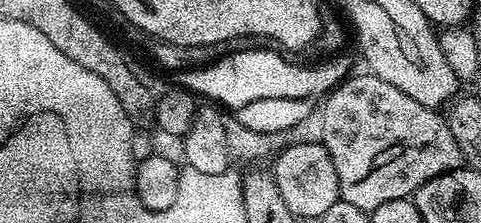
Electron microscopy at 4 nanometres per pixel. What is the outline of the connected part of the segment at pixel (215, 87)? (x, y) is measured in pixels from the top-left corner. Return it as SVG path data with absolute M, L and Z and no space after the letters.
M256 49L254 51L233 52L213 63L204 67L193 67L190 70L178 72L178 86L184 91L190 91L196 96L202 97L204 100L210 101L215 105L222 105L227 109L236 109L243 105L248 105L251 101L260 100L265 97L277 98L301 98L307 97L323 97L335 90L344 79L352 74L351 59L347 53L336 54L324 58L323 63L319 63L316 67L302 67L299 63L290 63L286 54L275 51L263 51L264 49Z

